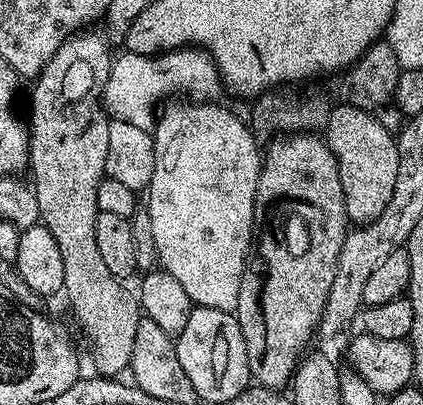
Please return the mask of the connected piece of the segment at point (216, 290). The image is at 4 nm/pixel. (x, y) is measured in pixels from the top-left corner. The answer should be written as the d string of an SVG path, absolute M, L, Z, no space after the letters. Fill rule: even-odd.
M169 102L164 105L163 111L156 117L155 127L152 131L153 134L153 145L155 146L155 174L151 174L151 182L149 183L149 187L147 189L147 195L149 195L149 201L147 201L147 207L149 209L149 213L151 214L151 234L155 234L155 246L157 247L157 258L160 264L160 267L164 269L164 271L170 272L171 274L175 274L175 279L179 281L181 285L183 285L183 290L187 290L187 294L193 300L194 305L199 308L214 308L215 310L223 310L224 312L233 312L234 309L238 307L242 303L241 298L241 283L243 282L243 278L245 277L245 269L251 259L251 249L255 244L255 221L257 218L257 183L259 182L259 178L261 177L261 169L263 167L263 152L259 147L256 138L253 136L253 130L249 127L248 123L244 119L241 120L236 116L233 112L228 112L227 109L221 108L220 103L217 102L189 102L193 104L173 104L177 102Z

